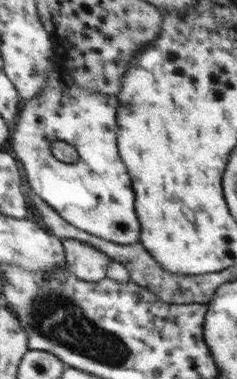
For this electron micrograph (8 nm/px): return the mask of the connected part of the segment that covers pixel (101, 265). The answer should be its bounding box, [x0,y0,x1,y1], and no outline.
[64,238,114,284]

